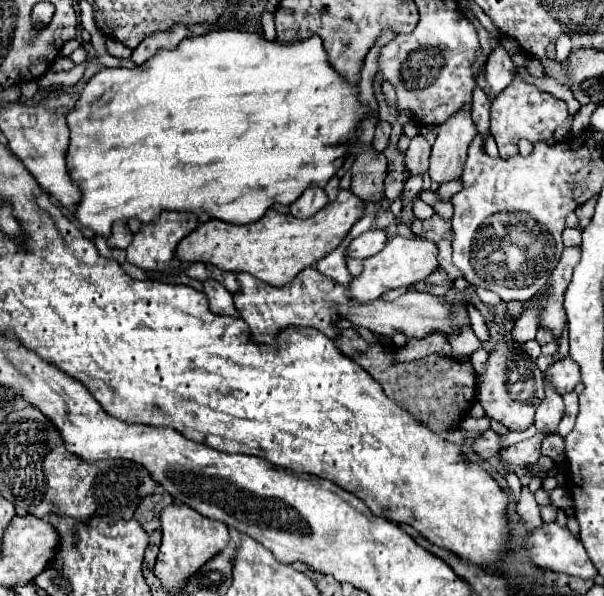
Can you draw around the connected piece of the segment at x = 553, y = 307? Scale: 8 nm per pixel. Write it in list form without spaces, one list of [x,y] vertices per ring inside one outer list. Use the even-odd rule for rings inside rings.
[[[566,247],[562,253],[560,263],[556,265],[554,273],[548,279],[548,285],[542,287],[534,301],[540,303],[540,327],[550,329],[554,339],[560,341],[560,335],[566,327],[566,311],[562,307],[562,299],[566,293],[566,287],[572,279],[572,269],[580,261],[580,249],[578,247]]]

